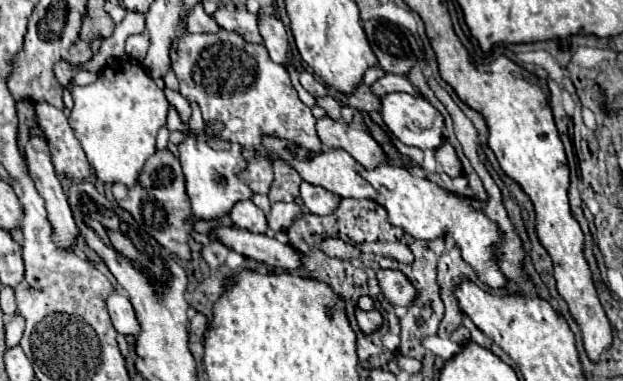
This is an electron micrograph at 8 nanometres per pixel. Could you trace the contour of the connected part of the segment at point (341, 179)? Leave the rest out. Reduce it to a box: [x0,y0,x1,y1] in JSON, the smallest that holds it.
[264,135,378,199]

